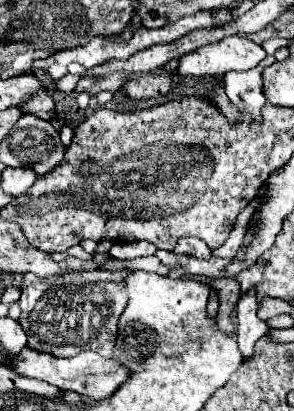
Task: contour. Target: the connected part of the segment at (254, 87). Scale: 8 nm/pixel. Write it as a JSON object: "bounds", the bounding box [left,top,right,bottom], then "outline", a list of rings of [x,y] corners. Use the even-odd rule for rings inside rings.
{"bounds":[224,56,276,132],"outline":[[[266,56],[262,60],[262,66],[254,68],[252,72],[230,72],[224,76],[226,80],[226,96],[230,98],[230,102],[252,114],[254,124],[252,130],[258,132],[258,122],[260,122],[260,110],[266,106],[266,98],[262,94],[260,88],[260,76],[262,76],[262,68],[274,64],[276,58],[274,56]]]}

